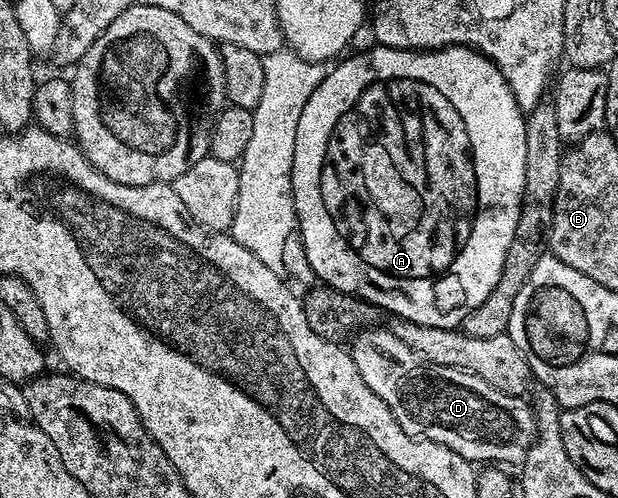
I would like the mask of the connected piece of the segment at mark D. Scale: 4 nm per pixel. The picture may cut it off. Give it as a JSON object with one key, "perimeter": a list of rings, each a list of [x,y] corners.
{"perimeter":[[[370,326],[360,329],[352,337],[354,340],[351,355],[363,382],[371,386],[371,390],[379,394],[383,402],[387,402],[395,422],[406,434],[447,446],[470,462],[487,460],[483,462],[496,462],[501,466],[520,465],[525,459],[525,452],[534,442],[537,430],[533,409],[522,397],[509,396],[505,392],[495,390],[495,386],[483,382],[483,378],[475,374],[427,362],[419,354],[415,354],[411,346],[399,342],[399,338],[395,338],[395,334],[388,327],[381,327]]]}

